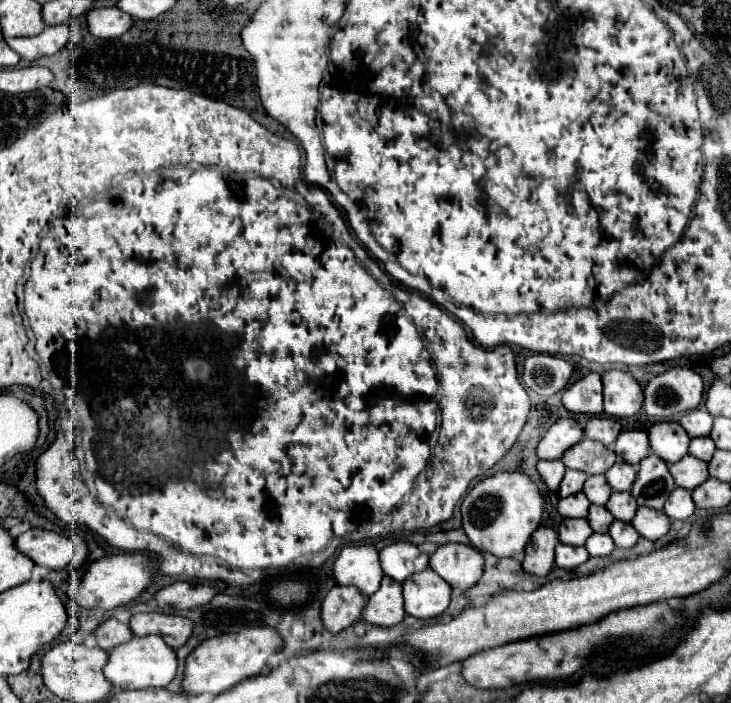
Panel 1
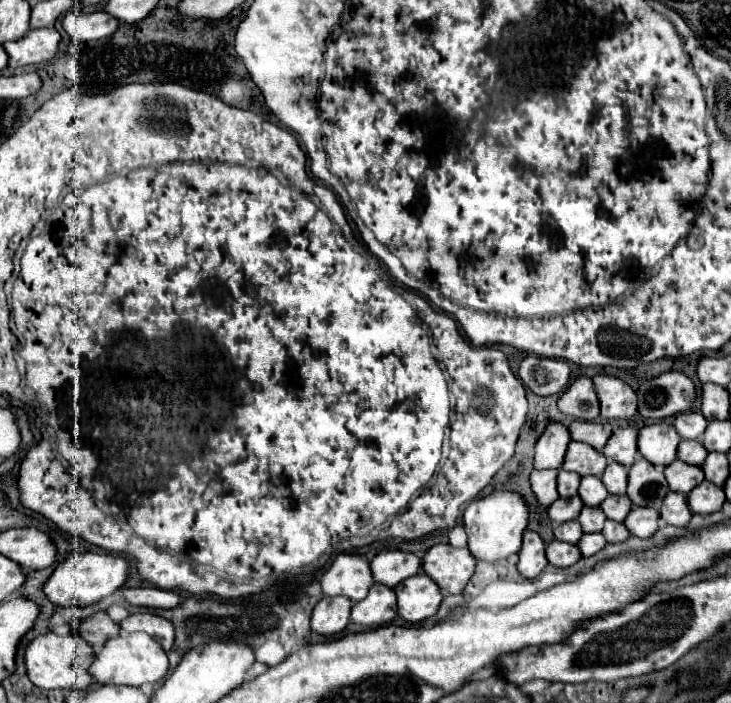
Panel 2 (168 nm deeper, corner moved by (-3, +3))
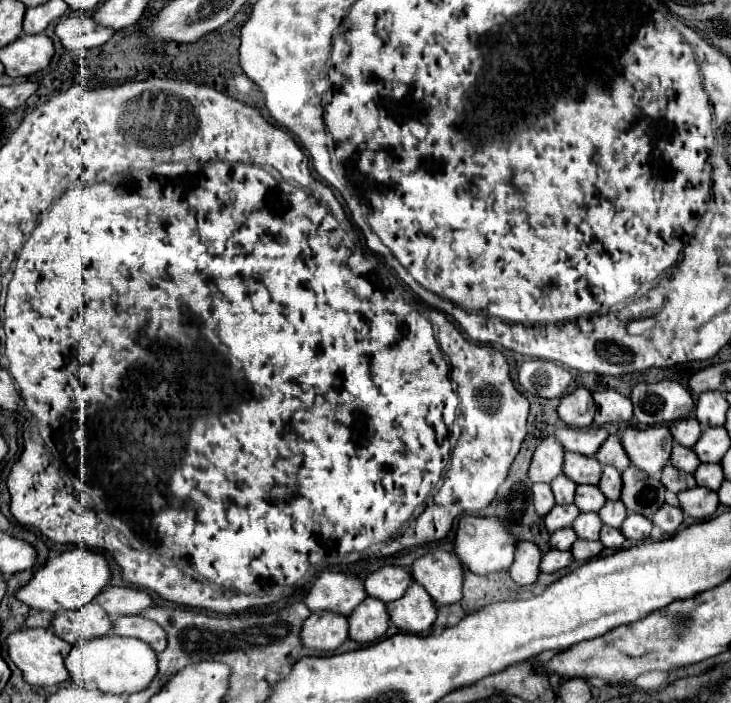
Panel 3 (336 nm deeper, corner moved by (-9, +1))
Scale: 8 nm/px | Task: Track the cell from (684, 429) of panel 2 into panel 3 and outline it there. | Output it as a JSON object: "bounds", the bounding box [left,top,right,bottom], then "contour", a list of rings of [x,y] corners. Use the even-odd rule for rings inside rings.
{"bounds":[668,418,702,448],"contour":[[[684,418],[680,422],[672,422],[672,424],[668,424],[668,428],[670,428],[674,440],[688,448],[692,448],[702,434],[700,422],[696,422],[696,418]]]}

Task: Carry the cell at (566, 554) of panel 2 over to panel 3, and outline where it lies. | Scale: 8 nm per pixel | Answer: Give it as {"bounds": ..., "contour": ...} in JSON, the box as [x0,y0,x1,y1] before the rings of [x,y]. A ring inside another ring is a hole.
{"bounds":[540,550,574,572],"contour":[[[550,550],[550,552],[544,554],[540,570],[542,572],[558,572],[562,568],[568,568],[572,562],[574,562],[572,552],[568,552],[568,550],[566,552],[564,550]]]}

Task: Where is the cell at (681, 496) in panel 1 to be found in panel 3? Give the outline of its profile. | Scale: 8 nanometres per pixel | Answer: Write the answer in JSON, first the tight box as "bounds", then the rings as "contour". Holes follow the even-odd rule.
{"bounds":[652,504,684,534],"contour":[[[664,504],[652,518],[652,522],[658,528],[662,528],[666,534],[678,532],[678,528],[682,526],[682,520],[684,520],[684,512],[680,510],[680,506],[670,506],[670,504]]]}

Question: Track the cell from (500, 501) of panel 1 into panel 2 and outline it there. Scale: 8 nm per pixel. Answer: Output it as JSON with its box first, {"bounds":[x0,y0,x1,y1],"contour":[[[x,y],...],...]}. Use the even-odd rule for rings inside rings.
{"bounds":[462,492,528,560],"contour":[[[492,492],[490,496],[472,502],[464,510],[462,522],[468,534],[468,550],[476,560],[506,560],[510,554],[518,554],[522,534],[528,524],[528,506],[522,496],[516,496],[514,492]]]}

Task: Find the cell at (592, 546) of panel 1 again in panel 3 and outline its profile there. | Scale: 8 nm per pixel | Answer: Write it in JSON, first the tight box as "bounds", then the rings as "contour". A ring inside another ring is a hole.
{"bounds":[572,540,604,562],"contour":[[[576,540],[572,546],[572,554],[578,562],[588,562],[596,556],[600,556],[600,552],[604,550],[604,546],[600,546],[600,542],[584,542],[584,540]]]}

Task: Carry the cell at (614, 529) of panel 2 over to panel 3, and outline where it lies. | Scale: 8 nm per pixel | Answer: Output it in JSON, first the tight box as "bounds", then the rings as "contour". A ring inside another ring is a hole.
{"bounds":[600,526,624,550],"contour":[[[602,526],[602,532],[600,532],[600,542],[604,544],[604,548],[610,548],[610,550],[618,550],[622,548],[624,544],[624,534],[620,534],[618,528],[612,528],[612,526]]]}

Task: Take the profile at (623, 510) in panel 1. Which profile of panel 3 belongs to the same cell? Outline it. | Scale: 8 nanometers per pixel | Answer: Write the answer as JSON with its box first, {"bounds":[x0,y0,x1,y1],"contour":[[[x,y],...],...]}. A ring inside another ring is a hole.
{"bounds":[598,500,628,528],"contour":[[[606,500],[606,504],[598,512],[598,516],[606,526],[620,528],[624,518],[628,516],[628,510],[624,510],[624,502],[620,502],[620,500]]]}

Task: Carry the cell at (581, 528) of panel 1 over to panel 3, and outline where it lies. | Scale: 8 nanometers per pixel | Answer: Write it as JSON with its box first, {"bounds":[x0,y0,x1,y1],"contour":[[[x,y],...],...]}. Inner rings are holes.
{"bounds":[550,528,578,550],"contour":[[[562,528],[562,530],[556,530],[550,538],[550,546],[556,548],[556,550],[570,550],[572,544],[578,540],[576,532],[572,528]]]}

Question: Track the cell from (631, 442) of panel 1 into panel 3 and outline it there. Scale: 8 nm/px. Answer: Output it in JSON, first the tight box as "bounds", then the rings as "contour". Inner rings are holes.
{"bounds":[596,434,632,472],"contour":[[[612,434],[598,450],[596,454],[598,462],[600,464],[612,464],[616,470],[624,472],[632,462],[628,458],[628,454],[624,452],[624,446],[620,446],[620,436],[618,434]]]}

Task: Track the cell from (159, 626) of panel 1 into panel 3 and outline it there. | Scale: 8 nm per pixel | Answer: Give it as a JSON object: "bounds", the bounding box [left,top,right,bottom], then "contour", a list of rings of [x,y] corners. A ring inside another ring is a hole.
{"bounds":[112,616,168,654],"contour":[[[122,616],[114,622],[112,630],[118,636],[132,636],[148,642],[158,654],[164,652],[168,644],[164,628],[158,622],[152,622],[150,618],[144,618],[144,616]]]}

